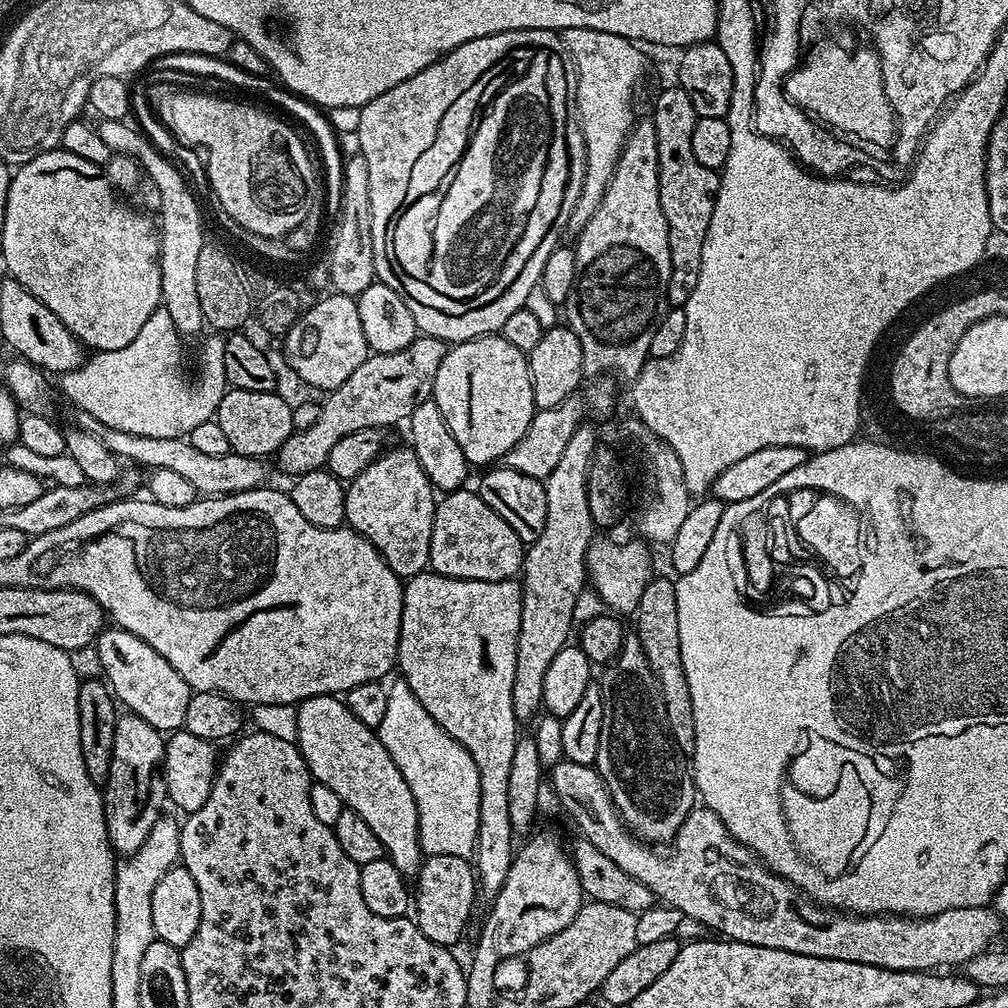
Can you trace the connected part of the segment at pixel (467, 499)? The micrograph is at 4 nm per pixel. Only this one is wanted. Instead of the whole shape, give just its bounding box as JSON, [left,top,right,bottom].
[430,490,526,582]

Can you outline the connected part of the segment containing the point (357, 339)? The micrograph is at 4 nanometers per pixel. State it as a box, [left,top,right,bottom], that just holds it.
[283,295,370,393]

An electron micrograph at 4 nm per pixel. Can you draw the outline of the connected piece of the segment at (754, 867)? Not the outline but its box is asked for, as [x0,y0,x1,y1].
[550,759,1002,972]

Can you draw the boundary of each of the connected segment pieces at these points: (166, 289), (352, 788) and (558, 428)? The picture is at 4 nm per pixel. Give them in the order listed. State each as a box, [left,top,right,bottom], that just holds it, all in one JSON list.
[[95,120,206,338],[294,695,422,874],[503,384,616,482]]

